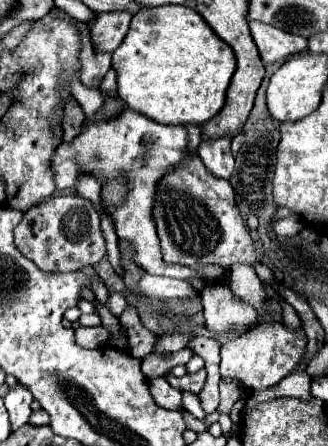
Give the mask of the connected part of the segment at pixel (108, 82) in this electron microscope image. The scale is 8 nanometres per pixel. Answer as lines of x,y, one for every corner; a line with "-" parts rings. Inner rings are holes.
111,67
101,83
101,91
109,93
109,95
117,95
117,71

